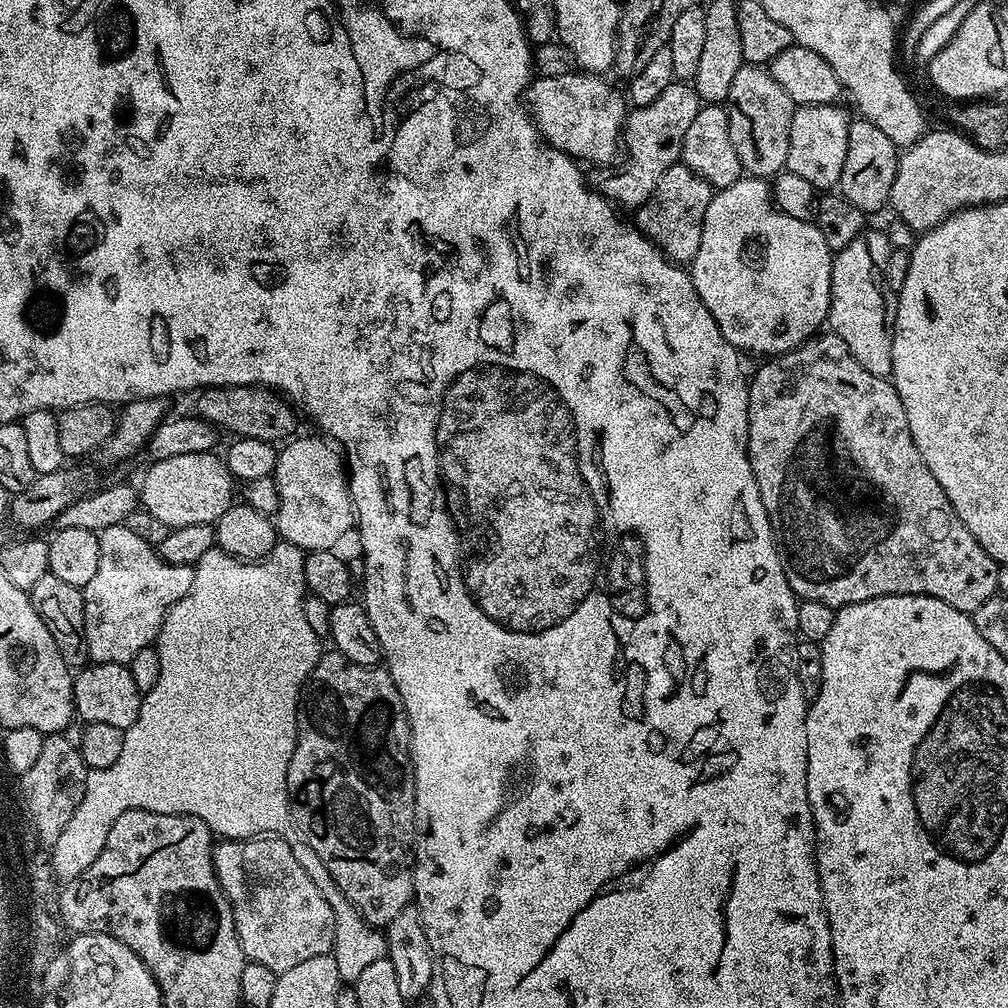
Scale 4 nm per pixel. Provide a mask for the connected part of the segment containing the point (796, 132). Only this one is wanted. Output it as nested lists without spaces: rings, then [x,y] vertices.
[[[805,104],[792,113],[790,150],[787,171],[806,178],[817,190],[832,190],[840,183],[842,165],[846,163],[850,116],[836,104]]]

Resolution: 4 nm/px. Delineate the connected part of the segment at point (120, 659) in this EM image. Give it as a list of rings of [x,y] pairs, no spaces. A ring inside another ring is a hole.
[[[126,524],[110,526],[99,532],[98,571],[82,589],[86,606],[86,646],[88,658],[94,664],[128,664],[138,650],[155,645],[168,609],[181,600],[194,582],[194,567],[190,564],[171,564],[163,560],[153,545],[134,534]]]

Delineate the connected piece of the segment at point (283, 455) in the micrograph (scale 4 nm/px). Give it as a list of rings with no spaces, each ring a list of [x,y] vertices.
[[[297,435],[289,439],[279,449],[276,468],[271,474],[278,486],[278,510],[274,523],[279,539],[285,544],[304,549],[305,553],[335,549],[335,544],[351,528],[353,531],[356,524],[356,511],[352,508],[345,461],[323,435],[315,435]]]

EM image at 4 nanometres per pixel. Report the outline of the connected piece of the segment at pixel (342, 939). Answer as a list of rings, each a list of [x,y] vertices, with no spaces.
[[[293,839],[291,845],[294,850],[294,858],[298,858],[302,870],[306,870],[306,874],[310,874],[314,886],[318,886],[318,890],[324,895],[326,902],[330,902],[330,906],[334,910],[336,937],[332,943],[331,955],[335,956],[338,962],[338,974],[341,981],[355,982],[358,974],[362,974],[362,970],[366,970],[366,966],[370,966],[370,962],[385,959],[388,950],[385,933],[381,929],[367,924],[360,911],[340,893],[338,886],[330,878],[326,866],[322,866],[322,858],[318,858],[318,854],[314,854],[314,850],[310,850],[303,839]]]

